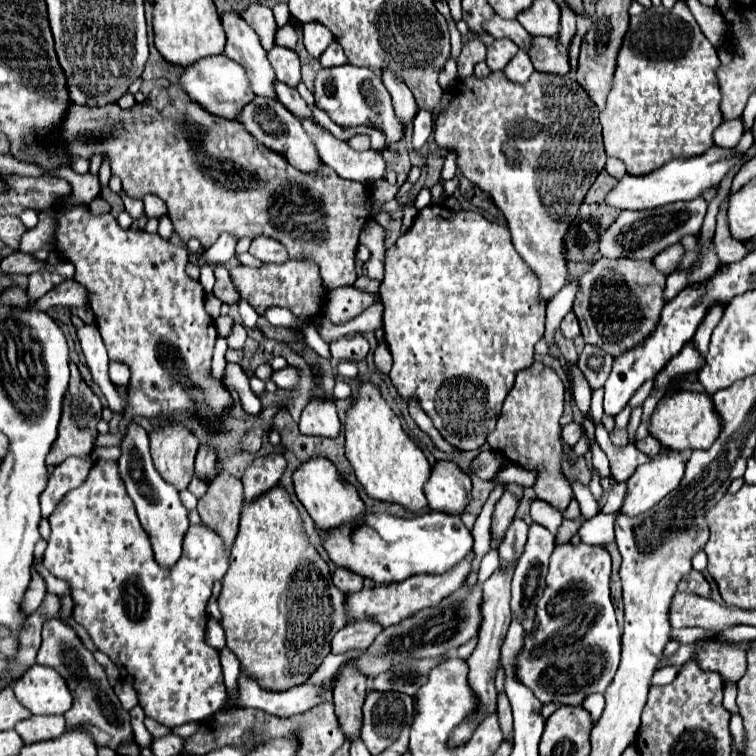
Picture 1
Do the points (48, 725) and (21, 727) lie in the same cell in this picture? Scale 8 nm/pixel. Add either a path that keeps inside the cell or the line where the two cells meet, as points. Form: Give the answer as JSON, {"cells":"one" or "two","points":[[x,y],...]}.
{"cells":"one","points":[[34,726]]}

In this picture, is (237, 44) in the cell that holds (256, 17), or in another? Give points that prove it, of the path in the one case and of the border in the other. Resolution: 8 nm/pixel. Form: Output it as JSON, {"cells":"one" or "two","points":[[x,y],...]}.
{"cells":"two","points":[[237,10],[237,13],[246,21],[246,24],[249,24],[250,28],[256,32],[267,53]]}

